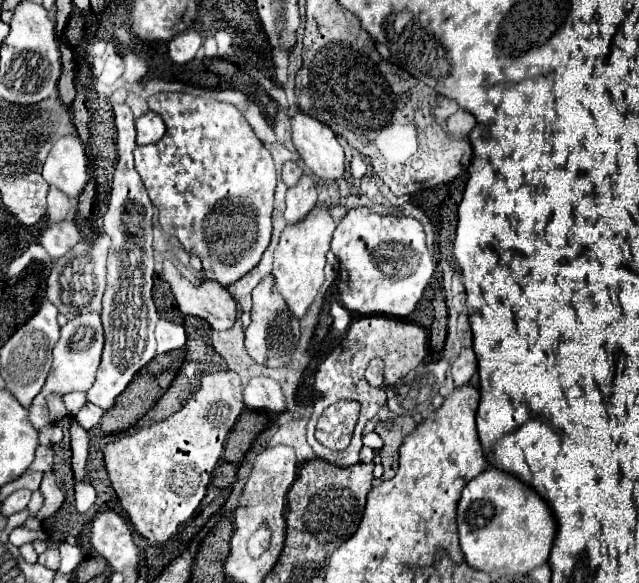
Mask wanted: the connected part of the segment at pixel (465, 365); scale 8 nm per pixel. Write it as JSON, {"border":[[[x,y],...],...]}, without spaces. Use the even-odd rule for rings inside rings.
{"border":[[[462,348],[460,356],[452,362],[450,374],[454,378],[454,386],[462,388],[466,384],[470,384],[472,376],[478,372],[478,362],[476,362],[476,354],[472,348]]]}

